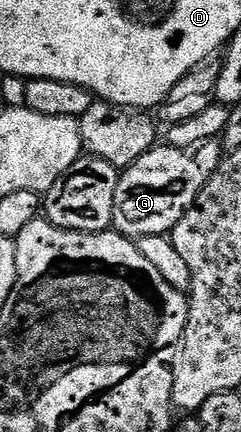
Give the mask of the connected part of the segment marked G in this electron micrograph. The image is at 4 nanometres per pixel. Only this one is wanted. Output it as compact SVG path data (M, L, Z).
M218 141L204 142L194 150L182 150L166 144L156 144L119 175L117 196L113 199L112 227L126 238L138 240L145 236L170 235L185 212L197 200L201 188L225 157Z

